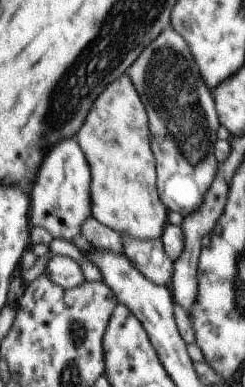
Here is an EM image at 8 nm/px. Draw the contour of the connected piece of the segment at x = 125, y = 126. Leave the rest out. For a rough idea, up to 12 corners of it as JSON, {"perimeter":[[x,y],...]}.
{"perimeter":[[126,73],[104,86],[74,135],[91,216],[159,238],[143,103]]}

